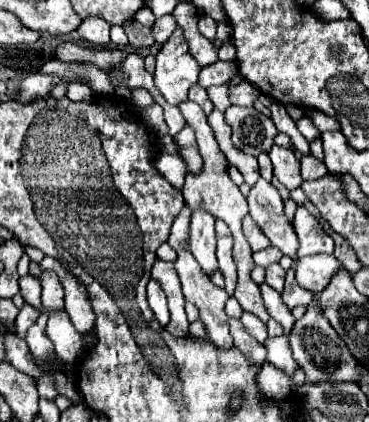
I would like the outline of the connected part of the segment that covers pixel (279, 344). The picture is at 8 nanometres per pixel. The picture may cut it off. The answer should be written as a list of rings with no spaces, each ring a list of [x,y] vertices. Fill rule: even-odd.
[[[284,335],[282,337],[268,337],[264,347],[268,349],[268,363],[274,365],[276,369],[282,369],[286,375],[292,375],[292,371],[298,369],[296,361],[292,359],[292,353],[288,349],[288,341]]]

